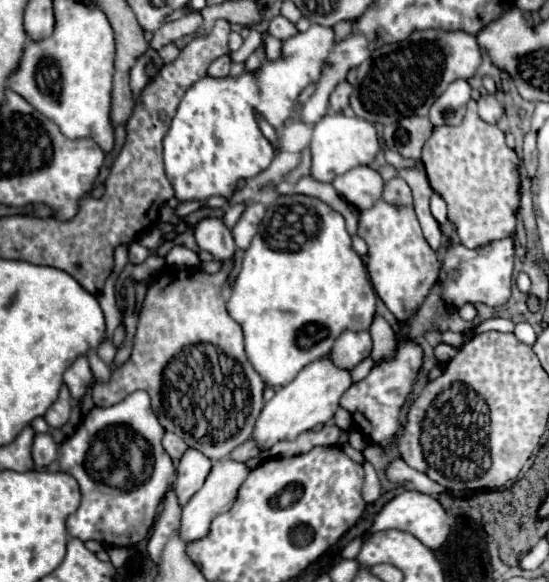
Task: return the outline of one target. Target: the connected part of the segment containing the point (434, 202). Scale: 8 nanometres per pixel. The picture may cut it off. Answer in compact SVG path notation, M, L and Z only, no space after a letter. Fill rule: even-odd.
M434 193L432 199L430 199L430 207L432 207L434 219L440 223L440 227L444 227L444 223L448 221L448 217L446 217L446 203L442 201L442 197Z

